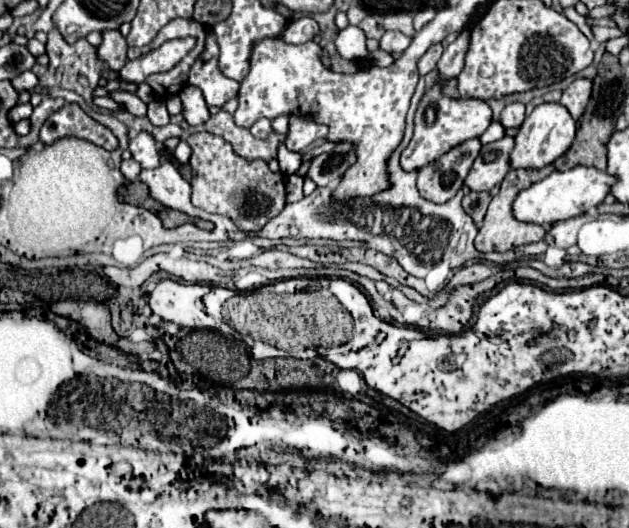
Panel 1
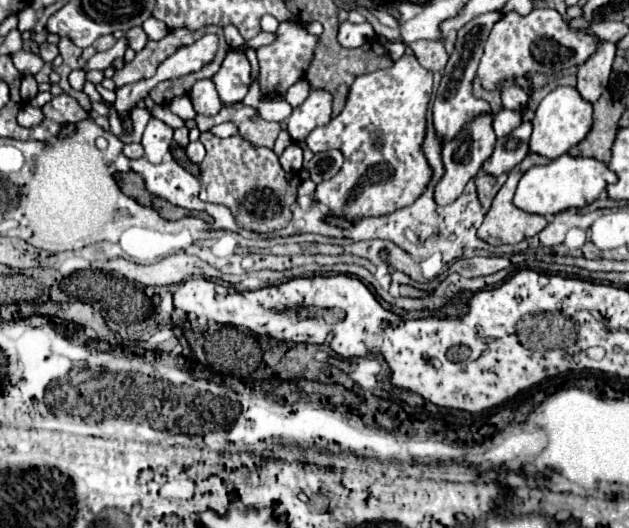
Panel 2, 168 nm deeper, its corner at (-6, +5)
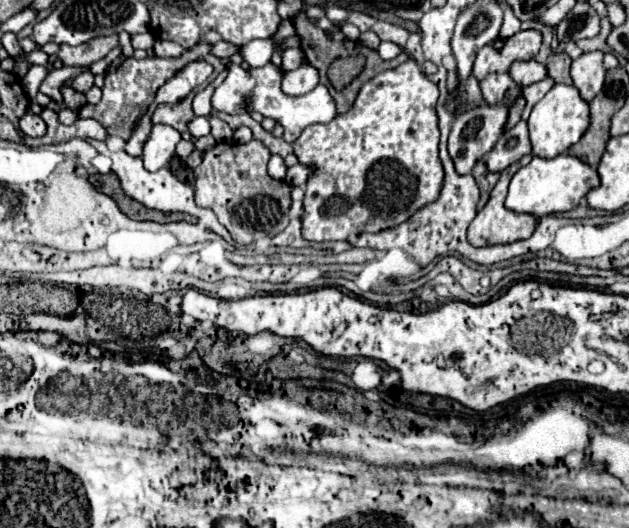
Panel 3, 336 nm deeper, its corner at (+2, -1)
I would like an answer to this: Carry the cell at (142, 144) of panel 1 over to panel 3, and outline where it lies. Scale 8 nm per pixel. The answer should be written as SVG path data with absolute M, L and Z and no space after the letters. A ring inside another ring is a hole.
M154 124L142 148L144 168L148 172L156 172L160 166L164 166L174 156L174 148L178 142L180 142L178 130L168 128L164 124Z

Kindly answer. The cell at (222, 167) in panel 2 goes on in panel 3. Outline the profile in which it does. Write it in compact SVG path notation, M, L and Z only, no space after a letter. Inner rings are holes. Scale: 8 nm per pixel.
M250 140L248 144L218 142L212 150L204 152L202 164L194 168L196 204L210 208L238 244L274 238L288 226L292 186L284 180L270 178L266 170L268 160L270 152L258 140Z

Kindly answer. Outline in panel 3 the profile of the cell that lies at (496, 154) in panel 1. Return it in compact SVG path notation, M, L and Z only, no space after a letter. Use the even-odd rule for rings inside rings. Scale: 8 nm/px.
M520 120L512 130L504 132L492 152L486 156L486 166L490 172L502 172L510 164L518 162L524 154L530 154L530 140L528 140L528 126Z

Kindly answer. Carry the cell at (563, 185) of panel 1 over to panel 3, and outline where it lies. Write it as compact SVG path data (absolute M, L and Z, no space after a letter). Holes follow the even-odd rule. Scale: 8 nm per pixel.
M560 154L560 156L550 158L550 160L534 156L528 166L522 166L512 176L510 190L506 196L506 208L512 212L532 214L536 218L546 216L546 214L570 212L596 186L600 186L598 172L570 154Z

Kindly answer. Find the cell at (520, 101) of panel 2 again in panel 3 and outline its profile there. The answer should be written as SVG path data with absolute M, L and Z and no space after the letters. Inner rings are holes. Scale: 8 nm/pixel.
M506 72L506 74L488 74L482 82L480 82L480 88L482 88L482 94L486 98L486 102L490 106L496 106L496 104L504 104L508 100L508 90L512 90L516 84L512 80L512 76Z

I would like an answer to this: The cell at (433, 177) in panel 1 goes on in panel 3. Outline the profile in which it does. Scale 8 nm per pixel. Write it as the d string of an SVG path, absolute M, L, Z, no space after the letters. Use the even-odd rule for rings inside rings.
M516 86L512 92L508 92L510 102L508 104L498 104L498 106L480 106L480 108L472 108L466 112L456 114L456 120L452 124L450 136L448 136L448 154L454 162L454 168L458 174L470 174L474 164L478 160L484 160L486 154L492 150L492 146L496 144L496 140L500 138L500 134L504 132L504 122L508 118L508 108L512 104L512 100L520 94L520 88Z

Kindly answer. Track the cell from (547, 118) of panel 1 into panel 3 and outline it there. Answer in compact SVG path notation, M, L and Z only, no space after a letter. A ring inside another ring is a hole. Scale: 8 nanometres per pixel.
M554 84L554 88L540 102L536 102L536 106L532 108L532 114L528 118L532 154L540 156L540 158L554 158L554 156L566 152L586 132L588 118L590 118L588 104L582 100L578 90L574 86Z

